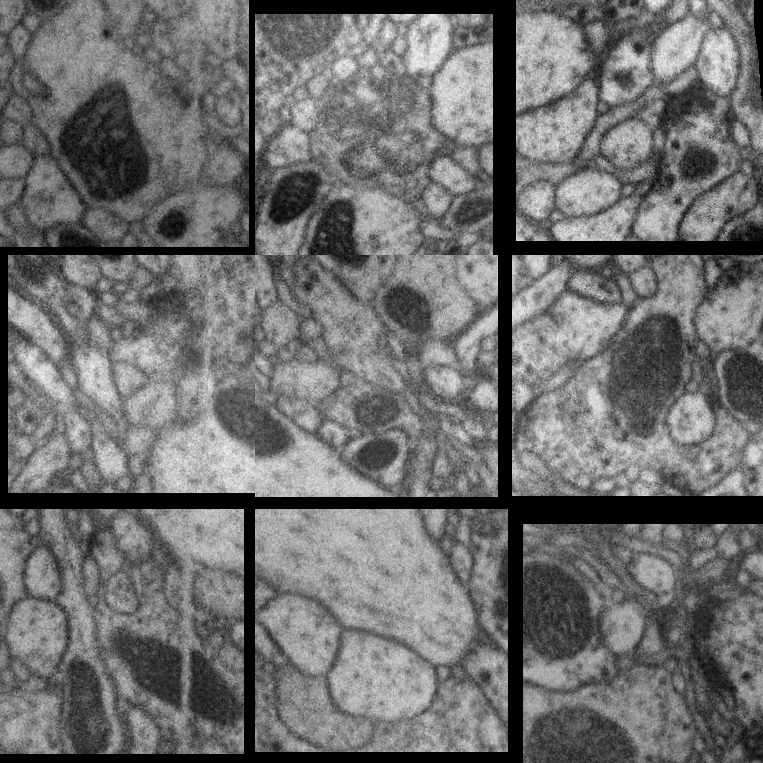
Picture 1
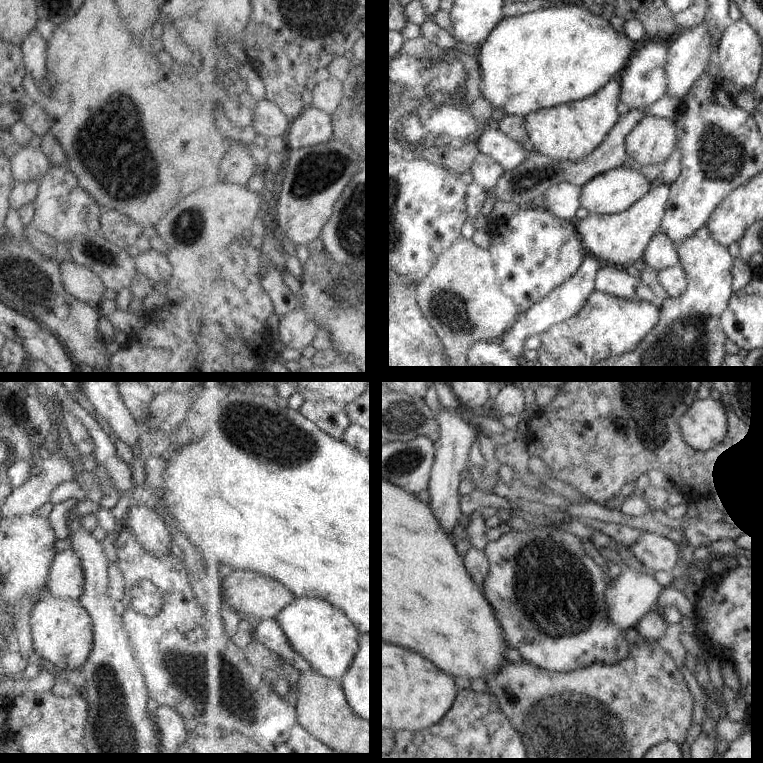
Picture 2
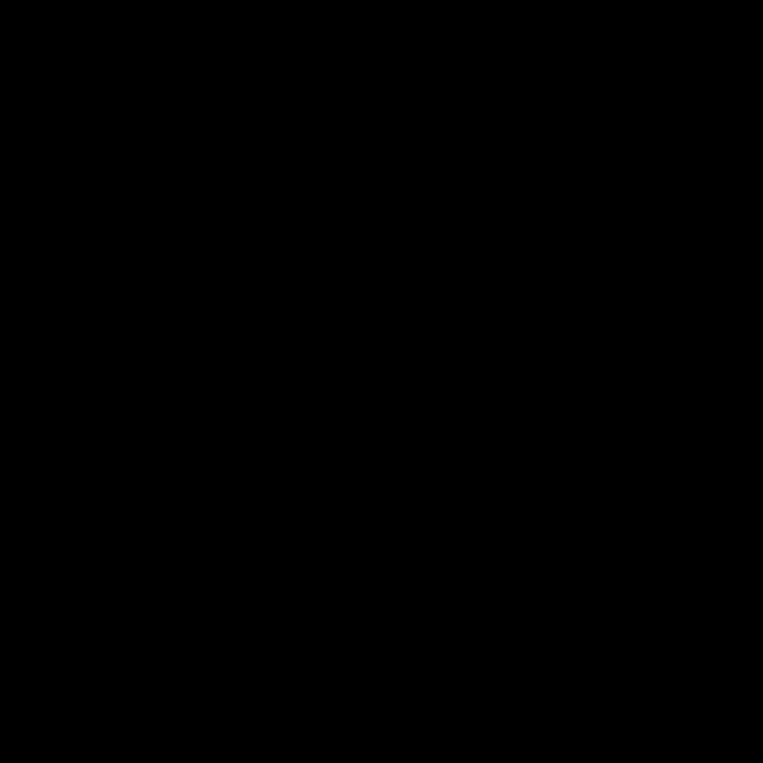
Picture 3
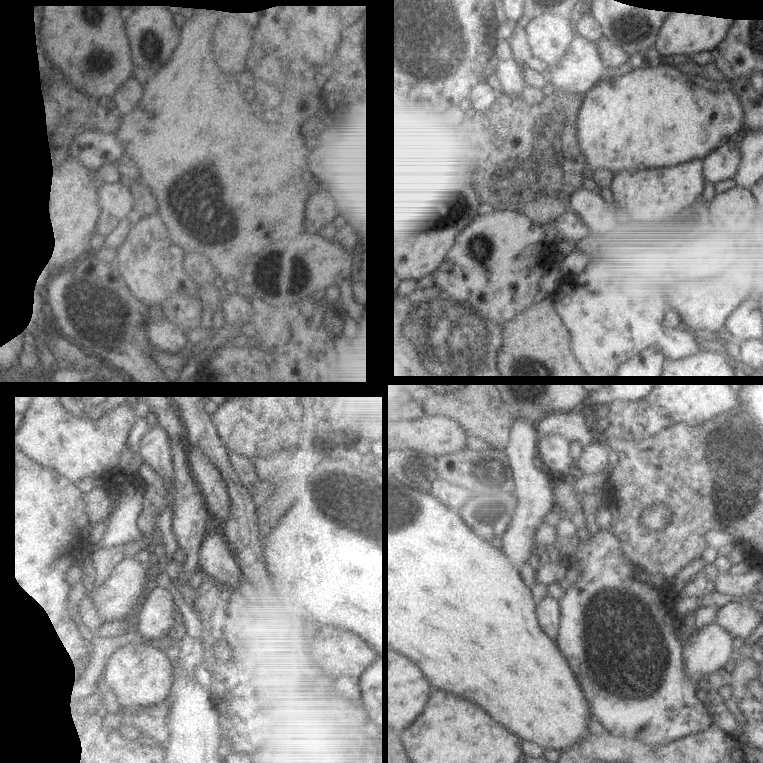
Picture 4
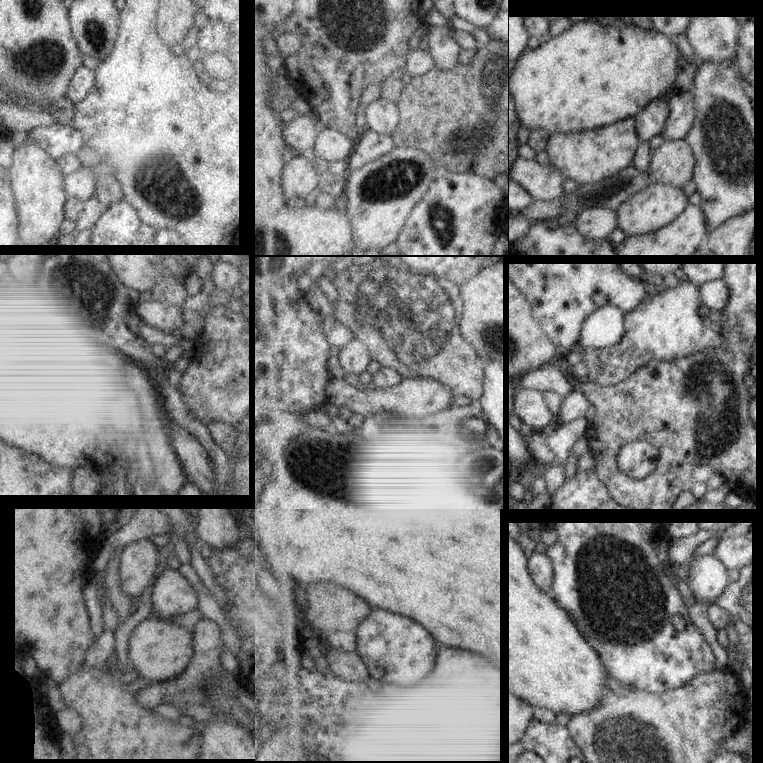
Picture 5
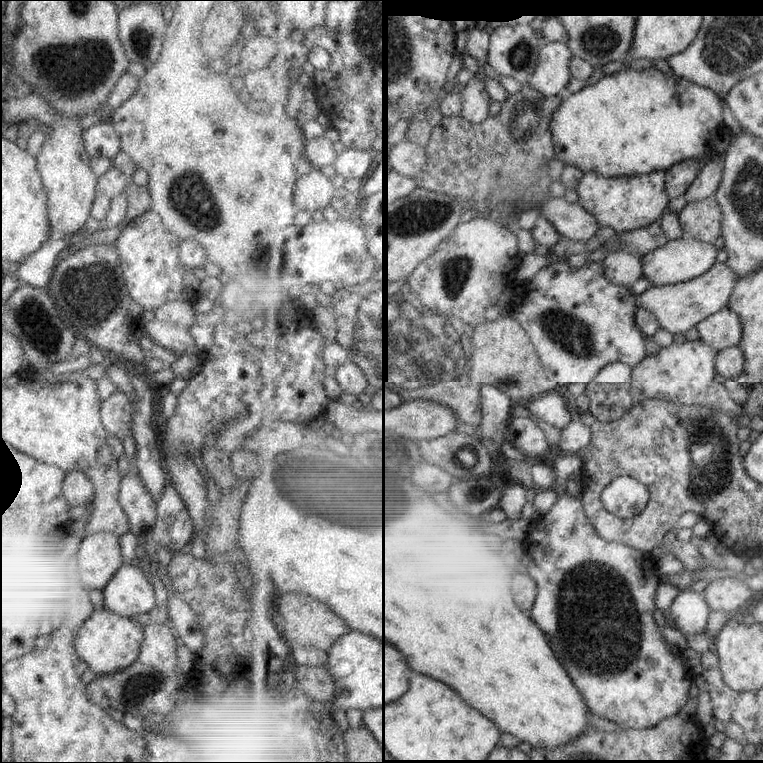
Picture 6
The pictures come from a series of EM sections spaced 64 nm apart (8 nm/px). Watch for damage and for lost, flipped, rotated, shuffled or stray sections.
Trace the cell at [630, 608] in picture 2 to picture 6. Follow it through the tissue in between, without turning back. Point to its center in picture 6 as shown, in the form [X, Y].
[691, 613]

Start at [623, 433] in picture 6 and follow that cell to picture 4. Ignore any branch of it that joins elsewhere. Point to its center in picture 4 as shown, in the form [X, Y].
[716, 476]

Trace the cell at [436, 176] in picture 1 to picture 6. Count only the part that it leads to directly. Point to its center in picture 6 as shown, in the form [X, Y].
[573, 221]

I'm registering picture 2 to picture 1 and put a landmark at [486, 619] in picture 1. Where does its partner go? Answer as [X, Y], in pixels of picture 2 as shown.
[503, 627]

